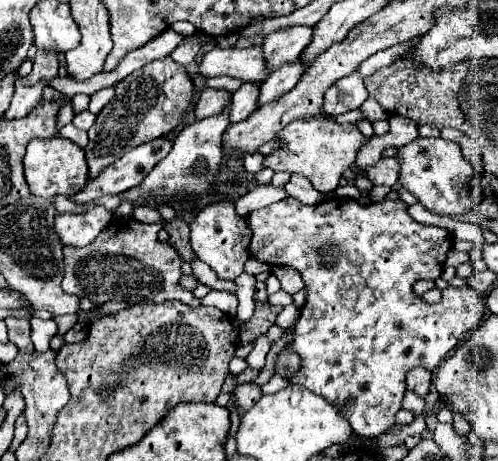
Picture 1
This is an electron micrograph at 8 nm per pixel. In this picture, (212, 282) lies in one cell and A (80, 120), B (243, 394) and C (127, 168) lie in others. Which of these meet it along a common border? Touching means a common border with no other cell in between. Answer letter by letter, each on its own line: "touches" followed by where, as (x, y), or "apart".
A: apart
B: apart
C: apart

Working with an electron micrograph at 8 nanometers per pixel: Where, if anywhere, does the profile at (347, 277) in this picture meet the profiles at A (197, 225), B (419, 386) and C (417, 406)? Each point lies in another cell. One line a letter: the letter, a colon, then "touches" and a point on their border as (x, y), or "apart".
A: touches (250, 236)
B: touches (412, 369)
C: touches (403, 398)

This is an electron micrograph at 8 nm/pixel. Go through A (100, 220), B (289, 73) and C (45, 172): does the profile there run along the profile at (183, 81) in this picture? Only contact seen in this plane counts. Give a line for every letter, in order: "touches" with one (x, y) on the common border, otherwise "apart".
A: apart
B: apart
C: touches (86, 162)

